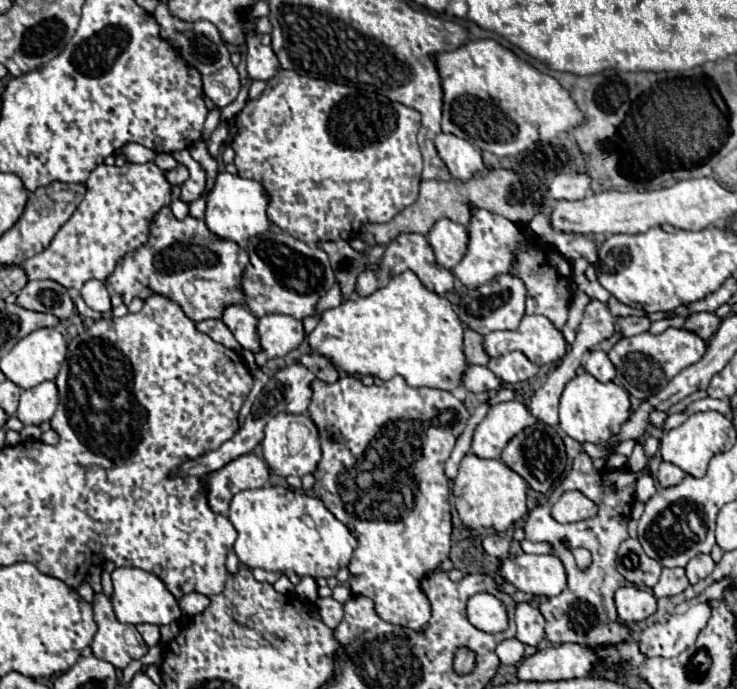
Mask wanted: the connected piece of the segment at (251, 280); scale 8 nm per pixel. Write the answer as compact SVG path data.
M266 231L250 237L244 249L250 261L242 273L242 293L246 307L256 317L284 313L304 319L314 313L314 307L320 299L318 293L326 293L334 285L334 273L330 271L328 255L320 247L308 247L308 243L302 243L292 235Z

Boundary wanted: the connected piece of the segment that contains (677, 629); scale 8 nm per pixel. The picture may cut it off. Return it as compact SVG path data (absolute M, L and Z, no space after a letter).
M694 601L684 613L672 615L670 621L644 629L638 635L640 651L650 657L676 657L694 643L698 631L706 625L708 617L708 603Z

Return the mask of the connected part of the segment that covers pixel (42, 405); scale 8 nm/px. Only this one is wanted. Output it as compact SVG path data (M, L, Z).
M44 381L32 389L22 391L16 417L24 425L40 425L42 421L50 421L54 417L56 405L58 405L56 383Z

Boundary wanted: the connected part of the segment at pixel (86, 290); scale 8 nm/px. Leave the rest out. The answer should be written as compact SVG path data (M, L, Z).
M88 281L84 287L82 287L82 299L86 301L86 305L94 311L110 311L112 305L110 305L110 295L106 291L106 285L102 281Z

